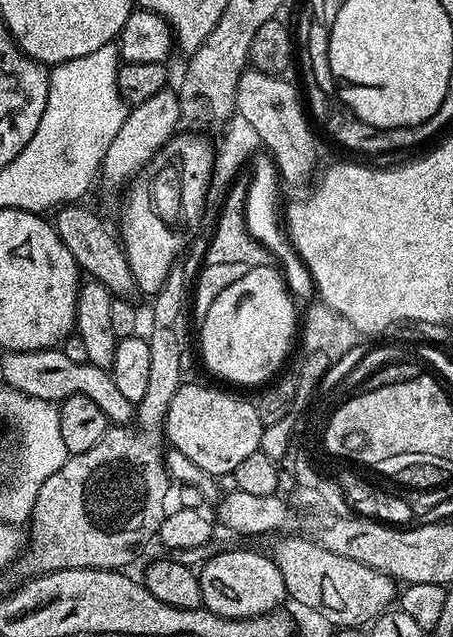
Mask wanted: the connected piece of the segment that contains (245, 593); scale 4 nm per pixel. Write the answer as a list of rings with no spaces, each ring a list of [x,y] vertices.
[[[225,550],[222,554],[206,560],[205,567],[199,570],[199,577],[201,579],[201,601],[205,609],[224,618],[250,618],[266,614],[278,609],[287,598],[283,576],[268,553],[256,554],[253,550]]]

